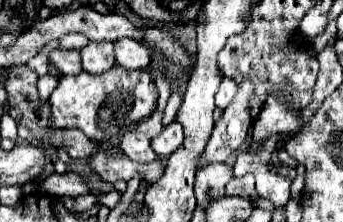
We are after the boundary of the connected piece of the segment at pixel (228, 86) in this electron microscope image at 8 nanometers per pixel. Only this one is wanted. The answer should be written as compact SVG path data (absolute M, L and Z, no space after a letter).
M223 78L215 95L216 107L224 110L232 102L236 91L236 82L230 78Z

